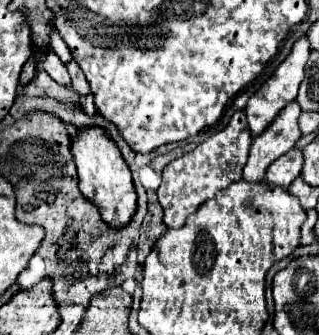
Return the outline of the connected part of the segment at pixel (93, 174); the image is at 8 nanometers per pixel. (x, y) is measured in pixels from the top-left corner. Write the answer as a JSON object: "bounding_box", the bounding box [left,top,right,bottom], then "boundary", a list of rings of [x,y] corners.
{"bounding_box":[72,128,136,230],"boundary":[[[86,128],[78,132],[76,140],[72,140],[72,154],[78,168],[80,192],[98,208],[102,222],[106,222],[114,230],[128,226],[132,222],[132,216],[136,214],[136,190],[132,184],[130,168],[124,162],[116,144],[108,140],[104,130]]]}

